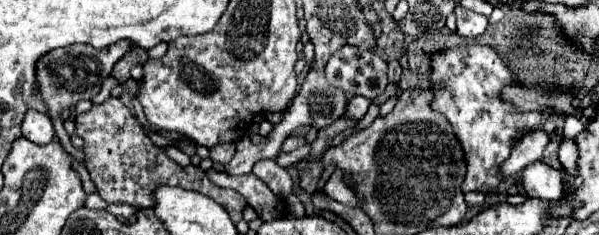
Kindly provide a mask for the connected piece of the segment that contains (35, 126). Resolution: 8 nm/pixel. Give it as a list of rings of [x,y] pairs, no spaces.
[[[28,110],[22,120],[22,136],[36,144],[52,142],[54,128],[52,128],[50,118],[38,110]]]

